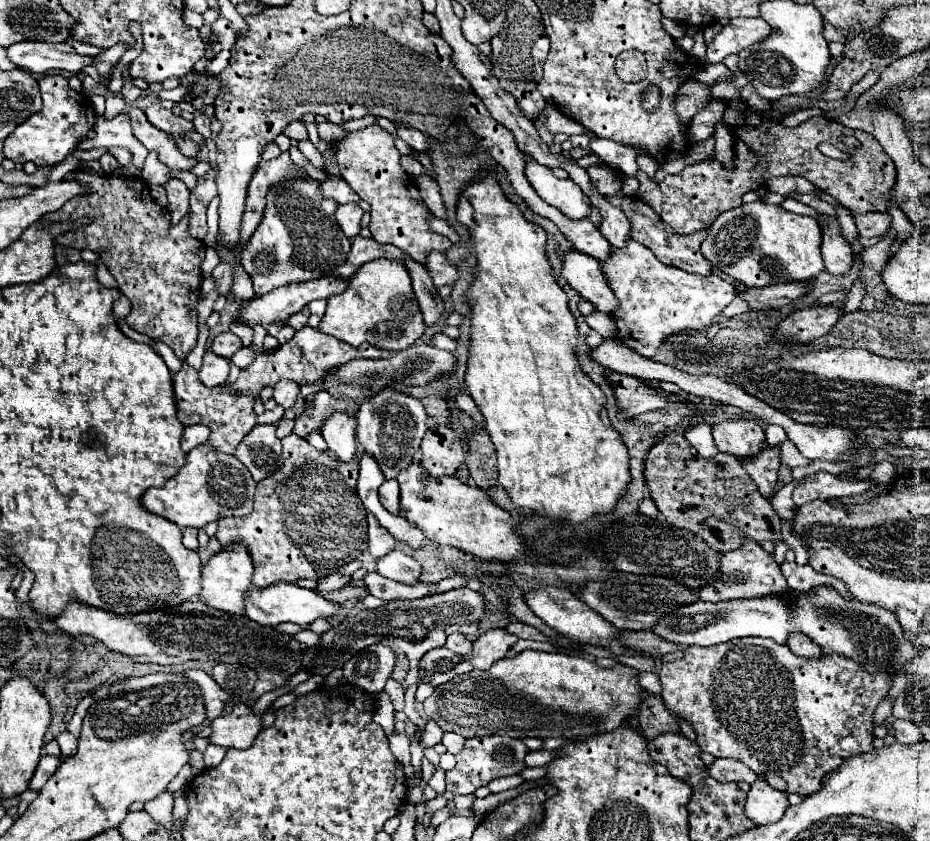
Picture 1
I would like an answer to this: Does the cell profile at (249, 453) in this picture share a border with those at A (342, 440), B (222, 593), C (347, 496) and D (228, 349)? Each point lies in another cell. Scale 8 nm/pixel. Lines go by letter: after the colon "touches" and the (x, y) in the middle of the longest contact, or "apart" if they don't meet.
A: apart
B: apart
C: touches (280, 465)
D: apart

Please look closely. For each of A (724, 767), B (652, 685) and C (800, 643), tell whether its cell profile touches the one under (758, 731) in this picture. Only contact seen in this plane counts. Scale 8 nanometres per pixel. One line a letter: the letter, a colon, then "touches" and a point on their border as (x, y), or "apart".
A: touches (742, 762)
B: touches (660, 682)
C: touches (800, 655)

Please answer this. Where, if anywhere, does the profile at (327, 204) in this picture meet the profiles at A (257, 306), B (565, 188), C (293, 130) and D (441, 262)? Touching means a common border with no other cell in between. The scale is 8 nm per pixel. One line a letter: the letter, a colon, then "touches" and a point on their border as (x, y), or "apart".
A: touches (295, 282)
B: apart
C: apart
D: apart

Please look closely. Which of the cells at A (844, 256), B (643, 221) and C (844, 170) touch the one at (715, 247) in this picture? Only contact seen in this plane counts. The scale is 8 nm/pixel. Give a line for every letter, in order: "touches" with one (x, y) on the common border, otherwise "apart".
A: touches (820, 243)
B: touches (701, 250)
C: touches (722, 213)

